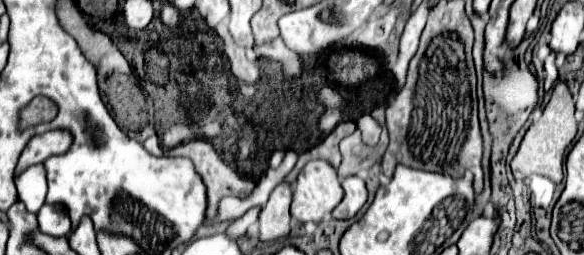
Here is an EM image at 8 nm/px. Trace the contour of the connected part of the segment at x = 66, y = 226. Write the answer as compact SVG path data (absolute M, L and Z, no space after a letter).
M43 205L37 213L39 231L53 237L65 237L71 231L71 219L63 205Z

